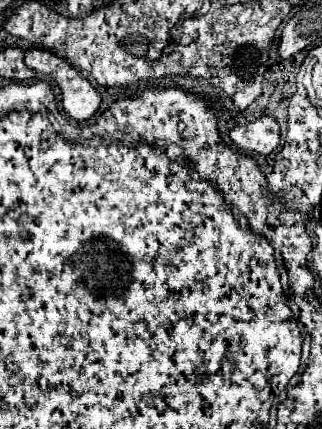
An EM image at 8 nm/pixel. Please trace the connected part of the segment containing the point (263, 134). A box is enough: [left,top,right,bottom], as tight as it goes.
[229,115,279,155]

